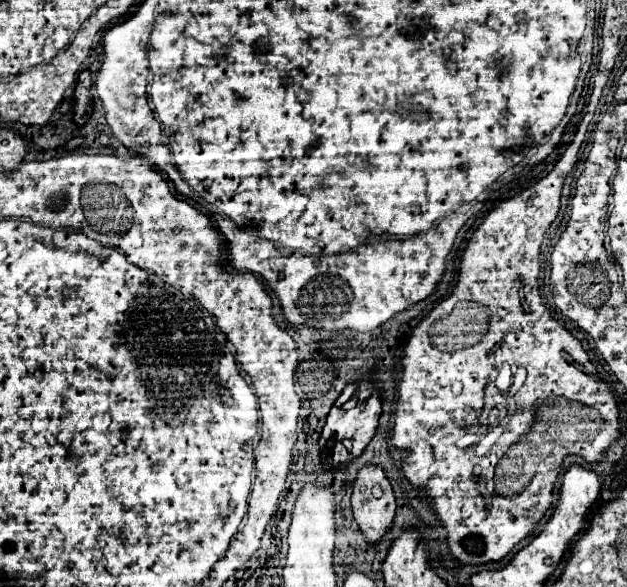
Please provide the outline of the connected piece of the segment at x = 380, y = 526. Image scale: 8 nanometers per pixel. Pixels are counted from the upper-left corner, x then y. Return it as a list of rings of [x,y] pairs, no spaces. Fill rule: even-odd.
[[[367,465],[359,471],[353,485],[353,517],[365,535],[367,545],[377,545],[393,527],[395,497],[383,469]]]

